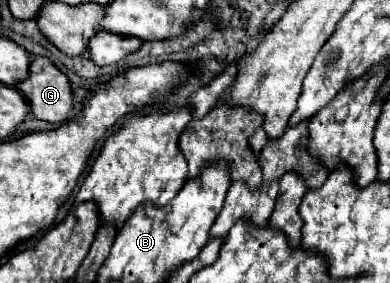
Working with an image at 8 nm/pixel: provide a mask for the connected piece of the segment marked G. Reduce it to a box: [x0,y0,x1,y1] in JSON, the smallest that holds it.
[18,57,74,123]

